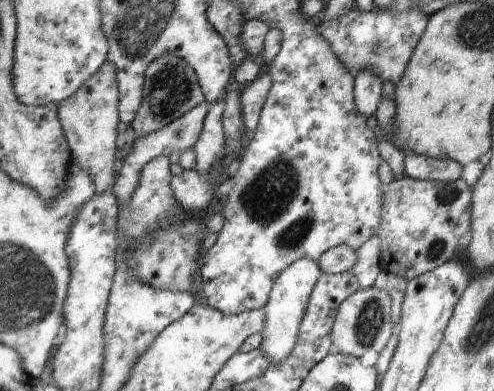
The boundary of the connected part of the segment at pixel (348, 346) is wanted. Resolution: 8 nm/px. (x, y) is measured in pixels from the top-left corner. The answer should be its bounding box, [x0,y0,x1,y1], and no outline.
[330,286,394,358]

